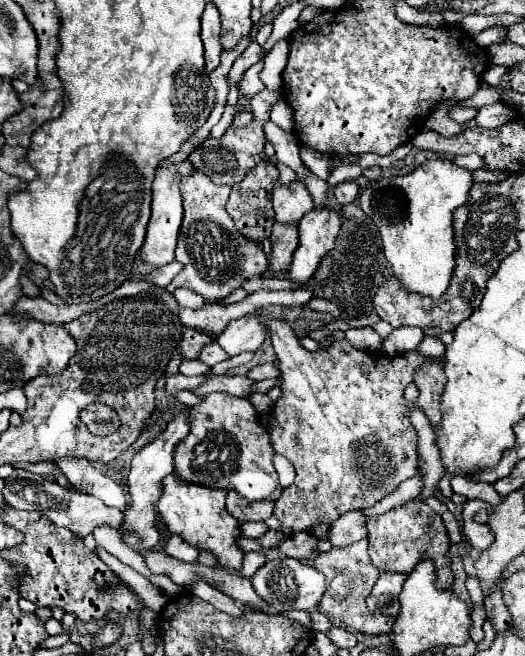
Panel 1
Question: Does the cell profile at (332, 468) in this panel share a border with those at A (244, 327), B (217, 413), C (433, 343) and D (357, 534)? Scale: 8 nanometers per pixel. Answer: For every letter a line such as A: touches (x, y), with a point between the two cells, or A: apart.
A: touches (266, 328)
B: touches (271, 443)
C: touches (419, 354)
D: touches (346, 513)

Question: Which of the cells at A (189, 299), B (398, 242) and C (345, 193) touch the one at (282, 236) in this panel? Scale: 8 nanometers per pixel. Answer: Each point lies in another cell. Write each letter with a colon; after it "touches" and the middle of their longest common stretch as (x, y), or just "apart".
A: apart
B: apart
C: apart

